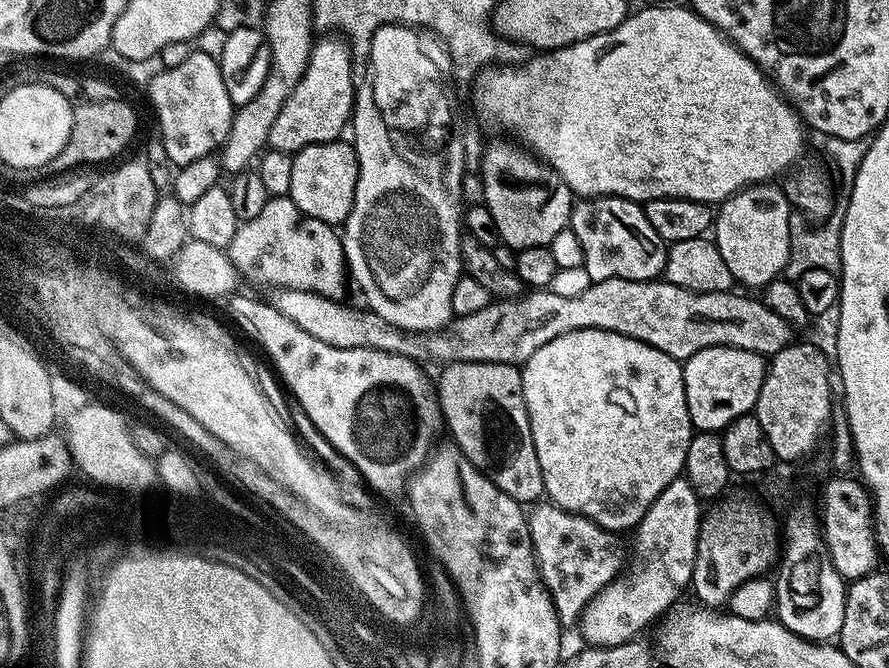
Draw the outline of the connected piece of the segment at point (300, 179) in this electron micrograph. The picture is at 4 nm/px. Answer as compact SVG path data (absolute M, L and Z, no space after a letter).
M341 138L311 144L292 156L292 165L294 171L290 177L288 199L294 202L294 206L298 206L298 210L302 210L304 216L318 218L318 222L326 222L333 226L343 225L344 219L354 206L354 186L358 186L358 158L351 143L347 139Z

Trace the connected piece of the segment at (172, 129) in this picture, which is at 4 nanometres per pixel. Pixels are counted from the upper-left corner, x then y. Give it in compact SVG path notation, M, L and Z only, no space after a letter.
M191 51L189 57L178 66L163 67L156 77L147 81L146 96L160 124L166 157L169 161L173 160L176 166L198 162L198 158L213 155L230 134L234 105L230 102L230 94L226 94L226 82L222 82L219 59L210 54Z

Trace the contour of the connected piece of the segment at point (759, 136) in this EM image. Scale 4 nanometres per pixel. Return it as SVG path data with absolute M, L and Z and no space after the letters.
M657 6L644 8L641 12L633 11L606 34L594 34L570 46L554 48L533 56L536 57L526 61L521 68L489 66L476 73L471 85L476 116L486 127L493 128L496 132L509 132L510 135L517 136L512 138L531 149L543 163L549 164L577 197L621 196L637 202L654 198L686 198L709 206L719 206L746 187L767 184L780 178L776 176L783 177L801 159L799 156L804 152L806 125L800 119L800 113L784 99L780 89L741 48L736 47L727 36L723 36L713 24L706 22L706 18L693 12L691 7Z

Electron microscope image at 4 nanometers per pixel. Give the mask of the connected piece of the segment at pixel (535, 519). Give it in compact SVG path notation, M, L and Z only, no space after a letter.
M551 502L537 503L527 513L527 518L530 538L532 539L532 549L536 555L536 565L540 571L540 581L544 584L544 589L550 594L552 605L556 607L556 613L561 625L575 625L582 616L587 604L608 583L625 571L624 544L620 541L623 539L617 533L607 532L602 526L598 526L578 514L562 510Z

